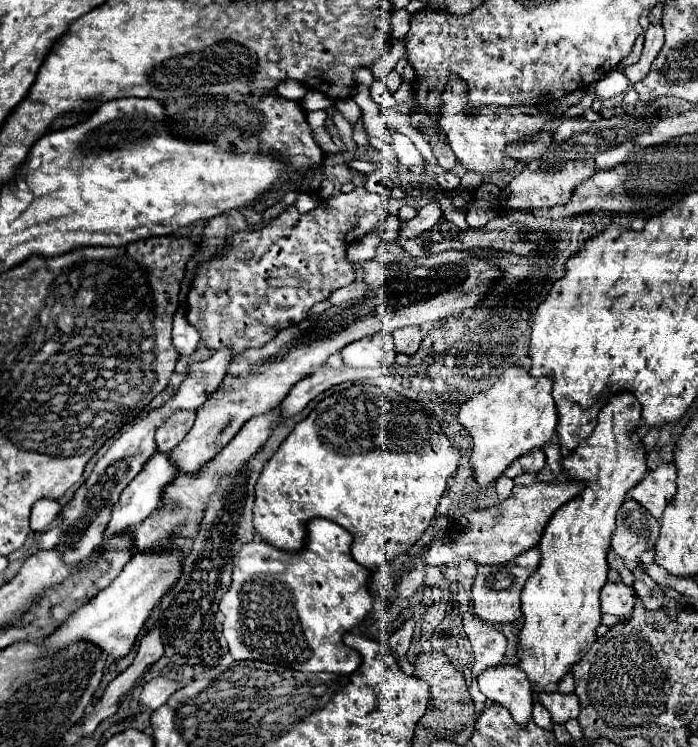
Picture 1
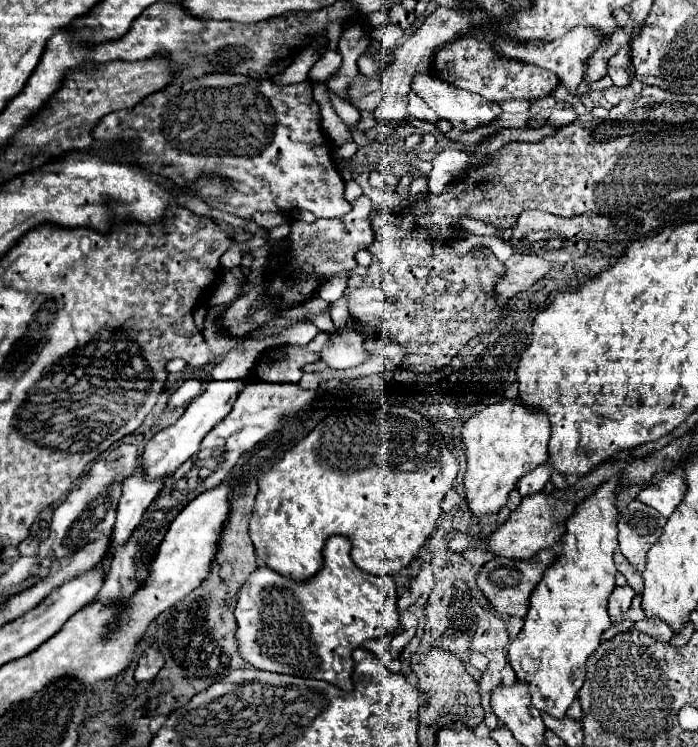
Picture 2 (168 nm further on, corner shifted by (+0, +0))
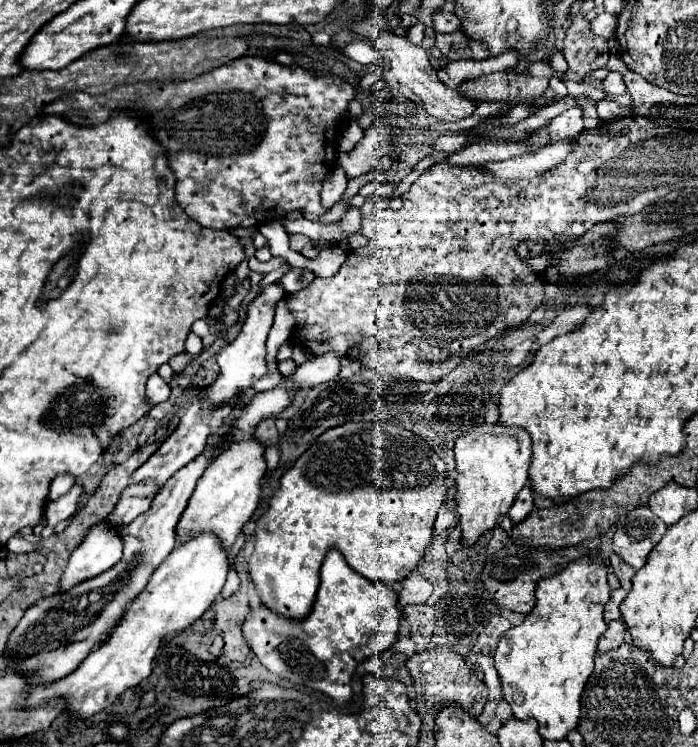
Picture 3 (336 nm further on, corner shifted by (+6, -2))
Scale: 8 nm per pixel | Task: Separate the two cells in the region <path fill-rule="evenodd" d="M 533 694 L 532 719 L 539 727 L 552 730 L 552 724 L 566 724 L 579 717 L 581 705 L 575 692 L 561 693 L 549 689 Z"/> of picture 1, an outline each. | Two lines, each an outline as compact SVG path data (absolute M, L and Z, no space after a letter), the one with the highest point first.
M549 689L548 692L538 693L537 700L550 712L552 724L566 724L569 720L578 718L581 712L580 701L575 692L561 693Z
M534 692L534 700L533 700L533 710L532 710L532 719L535 721L539 727L543 727L543 729L552 730L552 721L550 712L542 706L541 702L537 700L538 692Z

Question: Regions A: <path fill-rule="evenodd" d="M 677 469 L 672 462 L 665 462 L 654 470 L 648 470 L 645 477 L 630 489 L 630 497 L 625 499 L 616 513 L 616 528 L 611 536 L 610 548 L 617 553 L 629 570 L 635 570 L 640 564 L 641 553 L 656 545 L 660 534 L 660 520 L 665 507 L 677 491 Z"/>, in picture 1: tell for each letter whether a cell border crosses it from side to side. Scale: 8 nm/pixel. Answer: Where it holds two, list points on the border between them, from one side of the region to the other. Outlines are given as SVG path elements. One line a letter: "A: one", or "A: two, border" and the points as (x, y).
A: two, border (630, 497), (634, 498), (659, 522)

